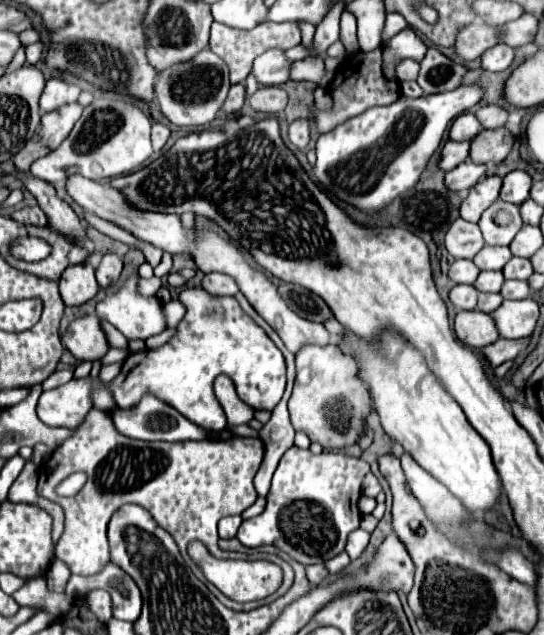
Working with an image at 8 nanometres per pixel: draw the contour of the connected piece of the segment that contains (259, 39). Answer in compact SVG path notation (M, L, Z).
M213 22L210 30L209 46L210 50L220 56L228 70L230 70L230 82L238 84L244 82L246 76L252 70L252 62L256 56L260 56L262 52L266 52L268 48L292 48L300 44L300 30L296 22L288 22L288 24L274 24L274 22L262 22L256 28L251 30L236 30L236 28L226 28L224 24Z

